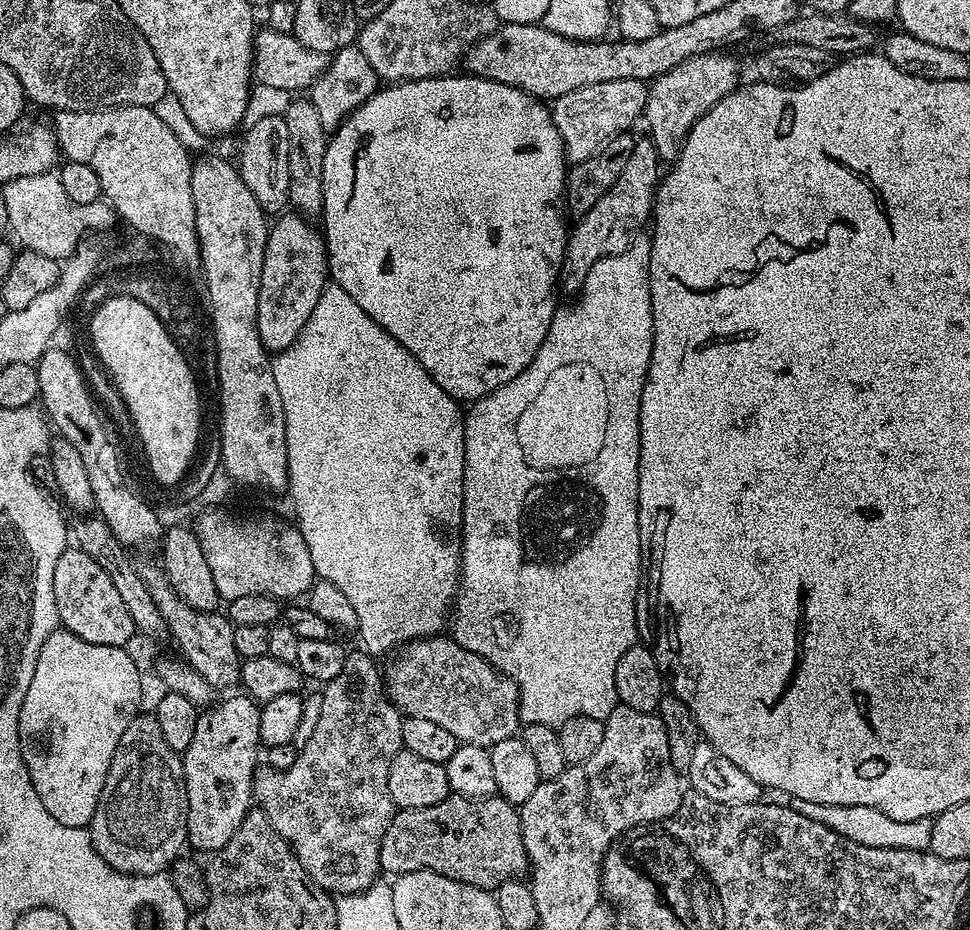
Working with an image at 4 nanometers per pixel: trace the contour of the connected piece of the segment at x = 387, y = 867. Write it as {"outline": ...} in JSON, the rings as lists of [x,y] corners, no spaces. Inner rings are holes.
{"outline":[[[449,794],[438,806],[425,808],[406,808],[397,811],[382,834],[380,851],[380,871],[395,878],[426,869],[427,872],[442,874],[470,886],[495,890],[508,880],[523,877],[530,865],[526,846],[522,842],[522,826],[517,805],[501,800],[499,795],[489,796],[486,800],[472,800],[469,796]]]}

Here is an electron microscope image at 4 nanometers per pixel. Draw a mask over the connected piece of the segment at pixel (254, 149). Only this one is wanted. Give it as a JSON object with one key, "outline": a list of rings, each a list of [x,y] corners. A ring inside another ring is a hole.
{"outline":[[[283,115],[251,122],[243,132],[244,141],[240,144],[240,160],[238,159],[242,182],[246,182],[246,190],[254,194],[258,206],[262,206],[266,214],[283,213],[289,207],[290,186],[290,134],[286,134]]]}

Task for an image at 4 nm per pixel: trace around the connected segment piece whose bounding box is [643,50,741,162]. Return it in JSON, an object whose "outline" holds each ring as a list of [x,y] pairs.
{"outline":[[[724,50],[698,54],[651,81],[648,101],[643,119],[648,120],[648,132],[661,161],[672,162],[680,155],[684,140],[690,134],[694,122],[713,108],[726,94],[730,94],[741,83],[740,64]]]}

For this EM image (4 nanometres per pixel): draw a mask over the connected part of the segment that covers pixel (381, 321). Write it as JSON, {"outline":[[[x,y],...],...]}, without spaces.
{"outline":[[[445,74],[443,76],[431,76],[425,80],[405,80],[393,83],[391,86],[381,87],[365,104],[355,108],[340,123],[339,128],[331,133],[328,149],[326,150],[326,158],[322,162],[322,198],[324,199],[324,207],[322,209],[322,221],[324,220],[324,224],[322,223],[322,231],[324,233],[324,245],[328,251],[328,275],[331,283],[338,285],[342,290],[346,290],[346,294],[350,294],[350,298],[354,298],[354,302],[358,302],[358,306],[362,306],[362,310],[366,310],[366,314],[370,314],[370,318],[379,328],[386,330],[386,334],[390,334],[396,339],[425,368],[430,374],[430,378],[434,378],[434,382],[438,382],[438,386],[442,386],[442,390],[446,390],[446,394],[450,394],[457,402],[465,402],[464,400],[475,402],[486,394],[498,390],[498,386],[506,386],[506,382],[514,380],[522,370],[526,370],[526,366],[530,366],[534,354],[538,354],[538,346],[546,338],[546,330],[550,330],[550,322],[554,318],[558,307],[556,292],[558,293],[560,269],[564,266],[564,251],[568,245],[570,235],[569,225],[564,225],[564,216],[566,217],[564,209],[566,157],[564,143],[554,126],[549,105],[545,101],[526,94],[520,88],[506,86],[502,82],[494,82],[493,80],[487,80],[481,76],[471,74],[456,75]]]}

